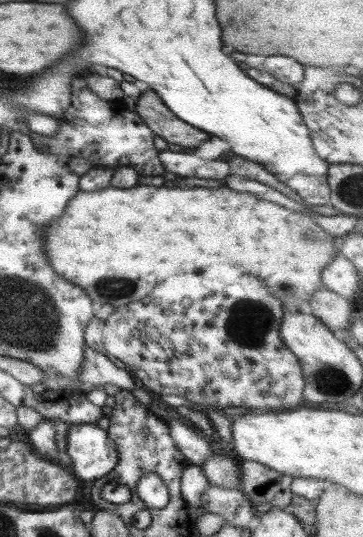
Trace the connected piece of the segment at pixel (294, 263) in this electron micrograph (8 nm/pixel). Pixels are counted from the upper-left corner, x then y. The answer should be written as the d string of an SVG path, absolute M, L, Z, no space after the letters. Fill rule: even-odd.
M137 185L137 187L131 187L131 189L115 189L115 187L107 187L103 191L91 191L91 193L83 193L79 191L77 195L73 195L73 199L69 199L67 207L65 207L65 213L55 219L55 222L51 223L43 231L42 237L44 237L45 253L49 257L49 263L53 267L53 271L61 277L65 277L68 283L79 287L91 302L99 302L102 304L109 303L114 308L121 307L127 303L137 301L144 298L145 295L157 285L161 283L165 277L173 275L173 273L193 273L197 269L205 269L213 263L229 263L229 265L237 265L241 269L247 269L247 275L253 275L257 277L261 283L267 283L265 287L269 289L269 293L279 299L282 303L282 307L287 308L290 313L300 313L297 307L308 301L309 297L313 295L313 291L317 291L321 287L321 273L325 267L325 263L329 263L335 253L339 253L340 250L335 247L335 239L331 235L328 235L326 231L323 231L319 225L316 225L311 217L307 217L302 212L293 212L279 207L279 205L273 205L269 201L261 201L261 199L255 199L253 195L249 193L237 193L237 191L231 191L227 187L206 188L206 187L193 187L187 190L182 187L177 189L167 189L167 187L145 187L145 185Z

